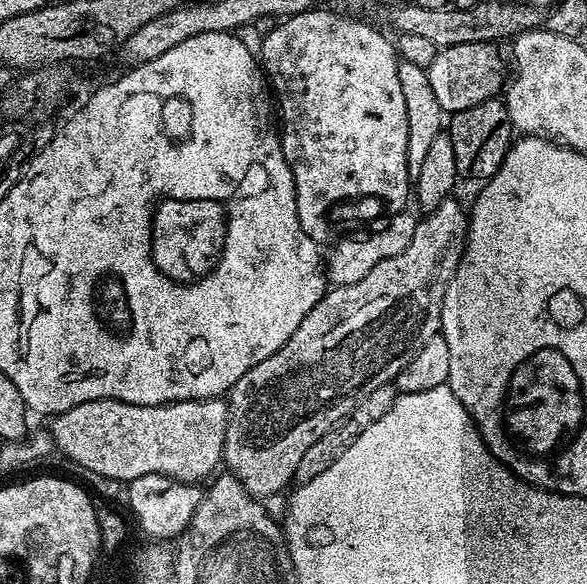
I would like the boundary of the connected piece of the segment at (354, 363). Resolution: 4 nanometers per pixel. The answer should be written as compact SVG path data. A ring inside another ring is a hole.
M449 197L419 218L416 234L412 237L412 245L408 245L408 249L404 249L404 253L400 253L396 257L388 257L388 261L380 261L380 265L376 265L376 269L372 269L372 273L368 273L361 281L356 281L356 285L331 286L322 296L321 301L310 310L308 317L304 317L304 321L300 321L300 329L296 329L296 333L292 333L290 340L280 349L276 349L276 353L272 353L272 357L268 357L268 361L260 361L260 365L248 369L248 373L244 373L244 377L240 377L240 381L236 381L234 388L229 391L230 416L224 437L222 457L225 466L230 466L227 468L242 482L247 493L253 495L255 499L266 501L269 495L284 490L286 486L289 488L295 482L296 469L311 445L315 441L320 441L320 437L324 437L324 433L328 433L335 423L350 415L352 409L356 409L358 402L364 397L368 397L368 393L372 393L372 389L380 389L380 385L397 380L400 369L404 369L404 365L408 365L408 361L414 359L414 354L426 344L426 340L439 334L442 325L442 298L446 292L446 284L452 281L452 277L460 265L462 254L466 248L466 235L470 232L467 208L465 206L462 208L455 199Z

